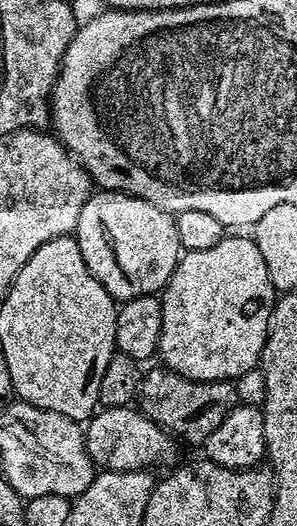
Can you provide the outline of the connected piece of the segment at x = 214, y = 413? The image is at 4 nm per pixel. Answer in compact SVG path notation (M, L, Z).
M156 365L151 372L148 370L139 382L138 410L176 440L184 439L187 443L206 444L213 429L217 429L217 425L221 425L221 421L225 421L231 410L238 406L240 402L235 384L226 379L199 383L195 379L181 377L165 366Z

